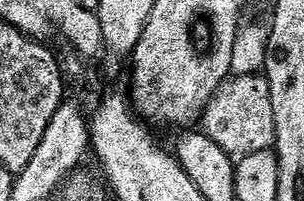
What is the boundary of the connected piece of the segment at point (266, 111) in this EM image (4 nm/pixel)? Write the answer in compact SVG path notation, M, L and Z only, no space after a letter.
M251 72L231 77L202 113L200 130L232 156L271 149L274 145L274 112L268 80L261 73Z

